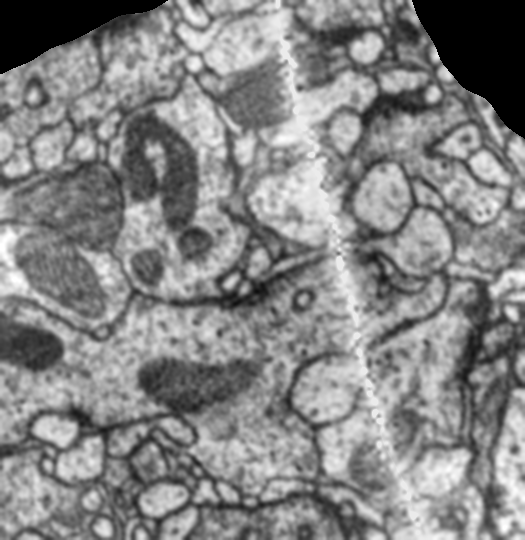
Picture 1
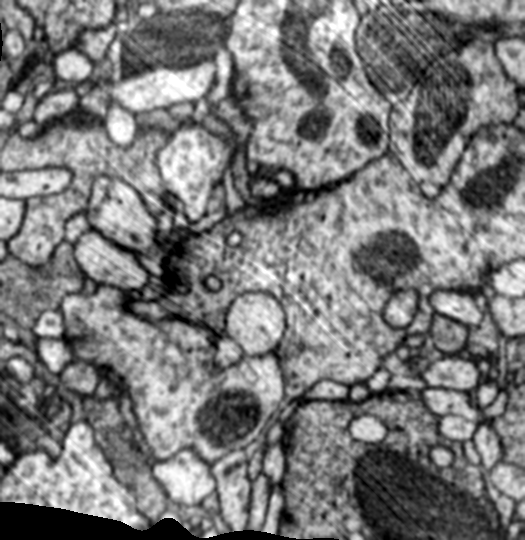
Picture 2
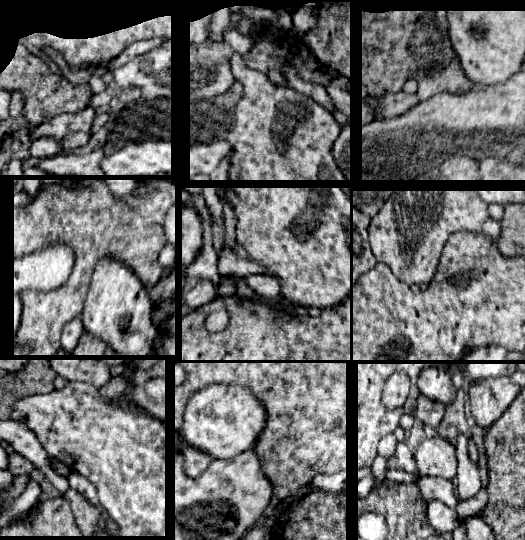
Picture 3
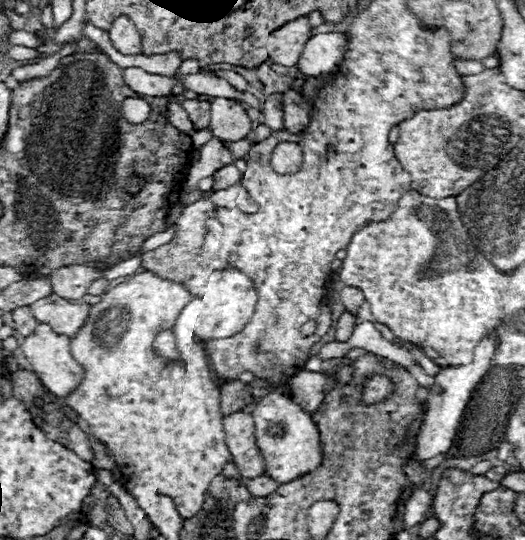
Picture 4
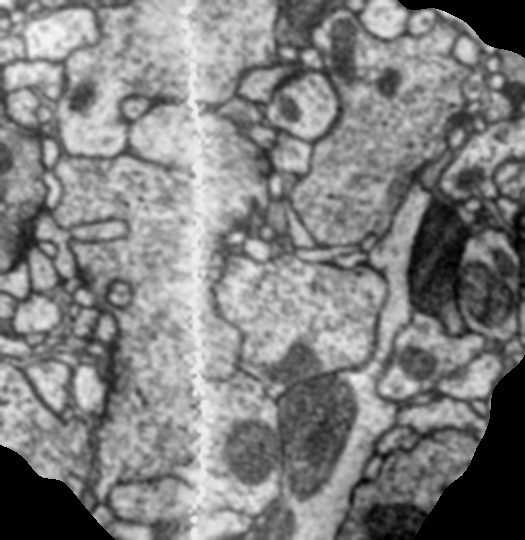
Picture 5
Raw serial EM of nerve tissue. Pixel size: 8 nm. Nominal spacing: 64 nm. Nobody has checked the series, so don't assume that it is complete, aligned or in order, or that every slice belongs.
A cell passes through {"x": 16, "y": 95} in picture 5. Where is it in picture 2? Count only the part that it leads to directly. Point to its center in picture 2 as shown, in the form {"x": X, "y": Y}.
{"x": 273, "y": 456}

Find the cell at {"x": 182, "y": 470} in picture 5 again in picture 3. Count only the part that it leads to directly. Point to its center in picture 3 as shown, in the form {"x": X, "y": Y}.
{"x": 491, "y": 228}

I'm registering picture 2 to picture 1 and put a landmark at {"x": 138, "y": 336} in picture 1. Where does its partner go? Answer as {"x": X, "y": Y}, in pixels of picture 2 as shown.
{"x": 395, "y": 198}

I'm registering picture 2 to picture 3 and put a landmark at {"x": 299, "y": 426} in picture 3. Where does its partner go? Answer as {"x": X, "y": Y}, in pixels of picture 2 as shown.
{"x": 306, "y": 332}

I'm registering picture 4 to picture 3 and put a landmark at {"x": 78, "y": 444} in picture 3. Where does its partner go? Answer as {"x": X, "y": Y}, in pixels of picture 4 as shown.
{"x": 152, "y": 466}

